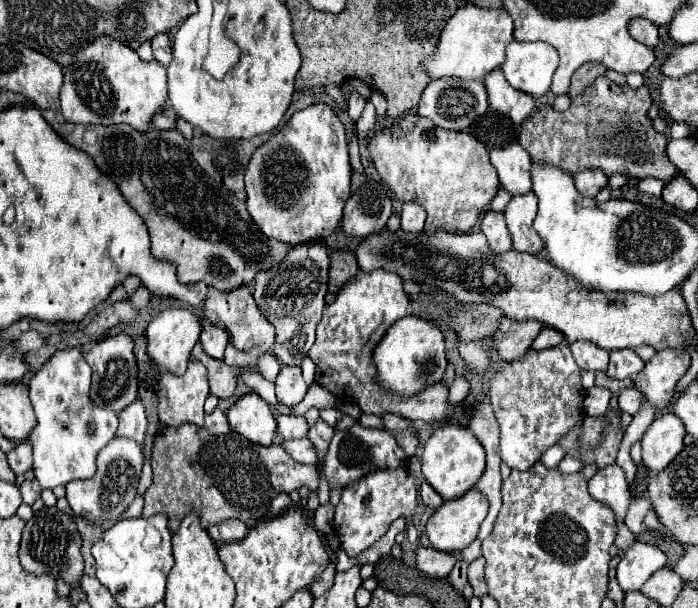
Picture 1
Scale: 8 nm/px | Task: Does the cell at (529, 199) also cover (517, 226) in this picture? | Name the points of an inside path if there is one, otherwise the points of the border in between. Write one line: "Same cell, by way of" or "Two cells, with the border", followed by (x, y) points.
Same cell, by way of (517, 225)

